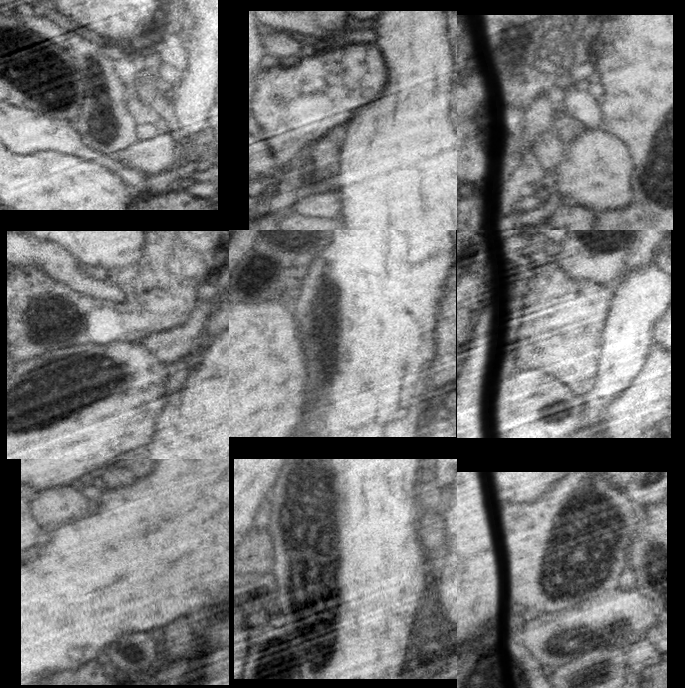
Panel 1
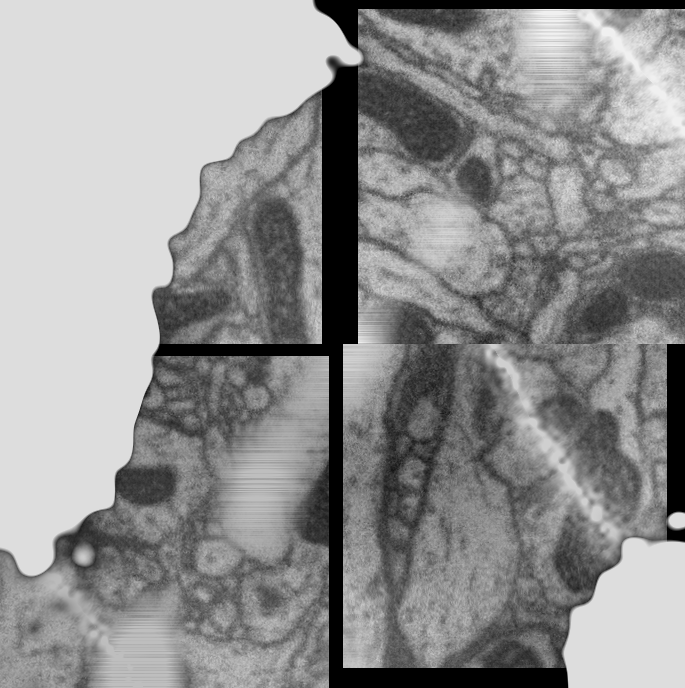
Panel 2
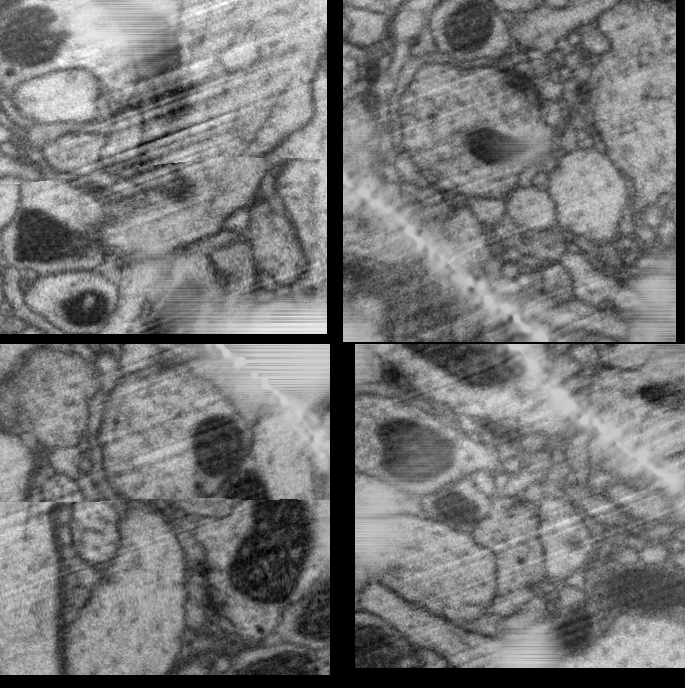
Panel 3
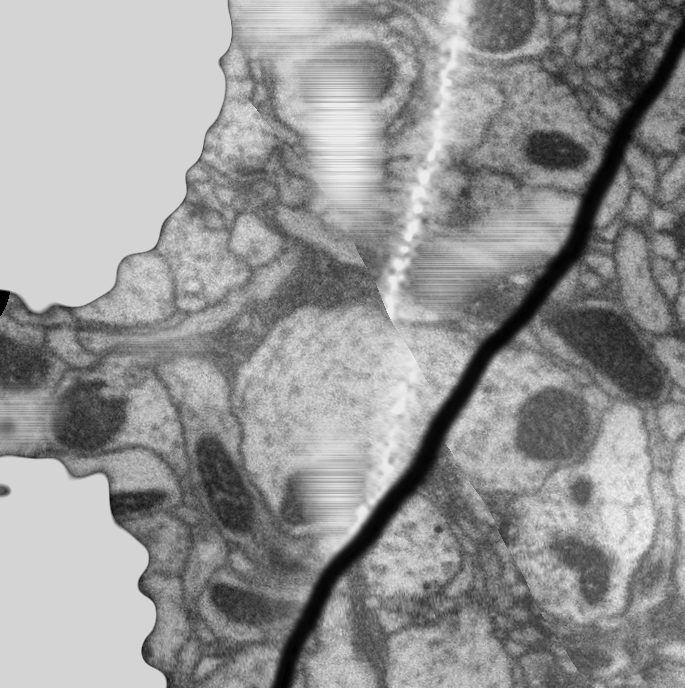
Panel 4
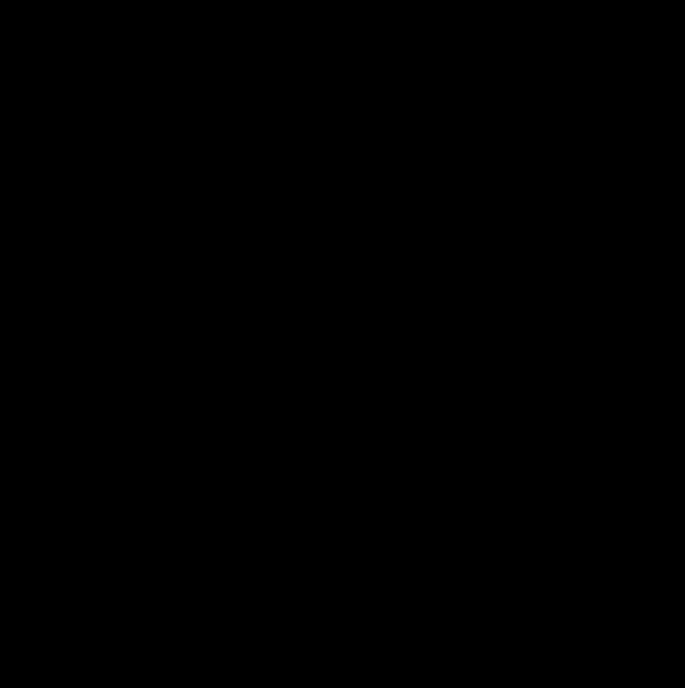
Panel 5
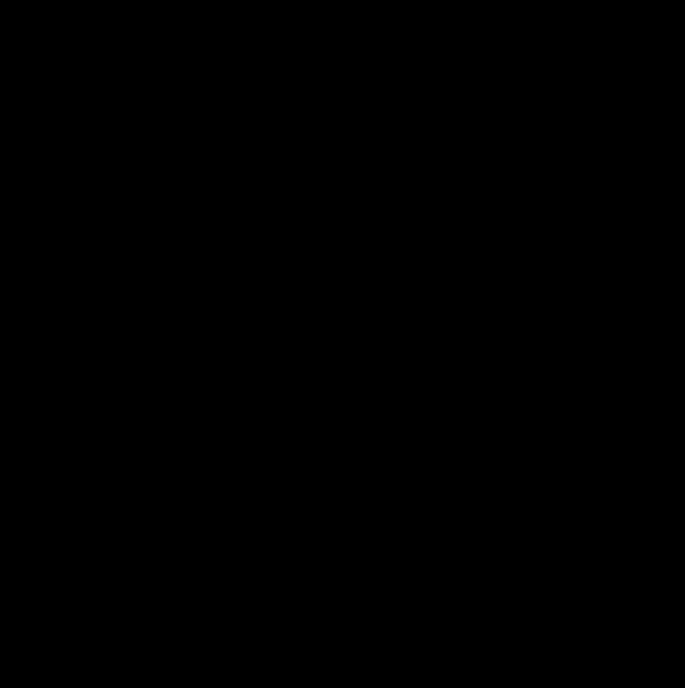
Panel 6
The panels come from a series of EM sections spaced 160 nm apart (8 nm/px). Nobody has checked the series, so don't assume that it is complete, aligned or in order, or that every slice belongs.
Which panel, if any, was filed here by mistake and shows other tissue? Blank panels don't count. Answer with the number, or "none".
none

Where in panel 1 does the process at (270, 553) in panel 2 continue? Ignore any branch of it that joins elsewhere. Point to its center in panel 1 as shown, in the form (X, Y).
(596, 175)

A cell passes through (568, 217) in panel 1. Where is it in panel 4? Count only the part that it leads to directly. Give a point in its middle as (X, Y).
(559, 208)

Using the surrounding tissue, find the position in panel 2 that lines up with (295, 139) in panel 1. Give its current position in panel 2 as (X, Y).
(623, 148)

